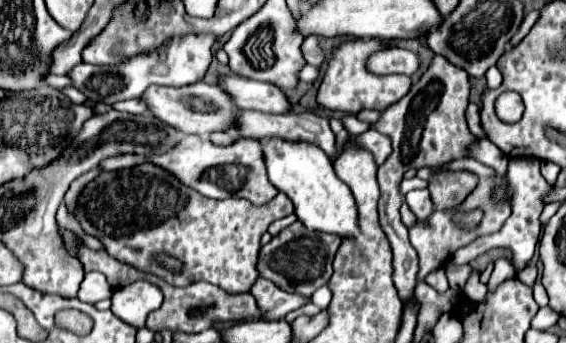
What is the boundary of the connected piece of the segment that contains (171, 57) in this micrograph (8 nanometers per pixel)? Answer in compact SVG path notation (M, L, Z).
M187 35L181 39L171 39L161 49L149 55L131 57L129 61L115 65L115 67L97 67L89 63L79 63L77 67L73 67L69 77L73 79L73 85L87 95L89 101L113 105L117 101L141 97L145 89L151 85L185 87L189 83L197 83L197 79L205 77L207 67L211 65L211 59L213 59L211 45L213 43L215 43L213 35Z

